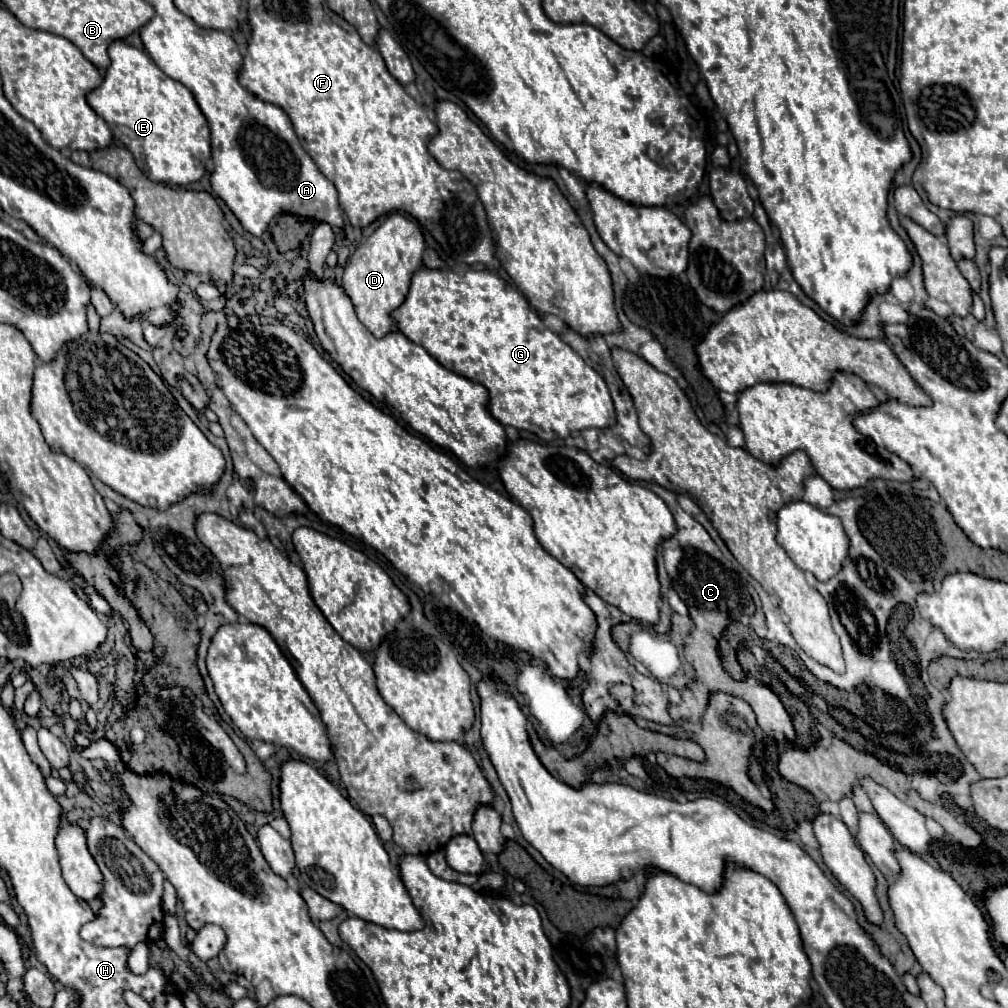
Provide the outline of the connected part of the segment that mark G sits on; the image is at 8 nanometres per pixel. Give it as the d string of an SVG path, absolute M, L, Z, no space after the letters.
M422 267L410 285L406 301L392 313L398 329L414 343L422 345L440 365L464 375L490 391L490 411L502 423L518 431L530 431L544 441L566 439L574 431L606 429L616 425L614 403L604 379L584 363L556 333L552 333L528 301L502 277L484 269L468 269L466 275L454 271L432 271Z

